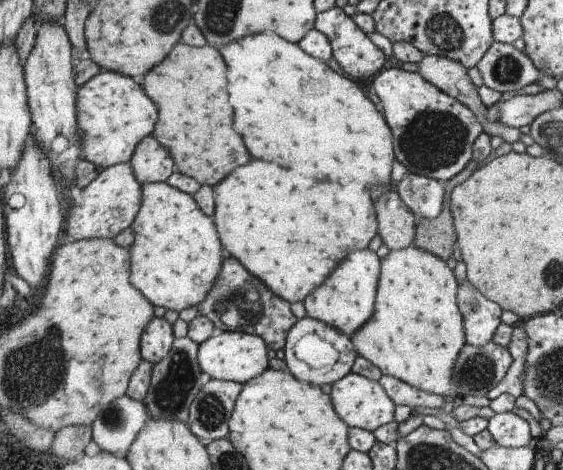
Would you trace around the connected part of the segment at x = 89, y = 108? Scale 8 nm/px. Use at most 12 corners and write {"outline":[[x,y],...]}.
{"outline":[[102,70],[78,92],[82,157],[129,163],[158,124],[139,80]]}

